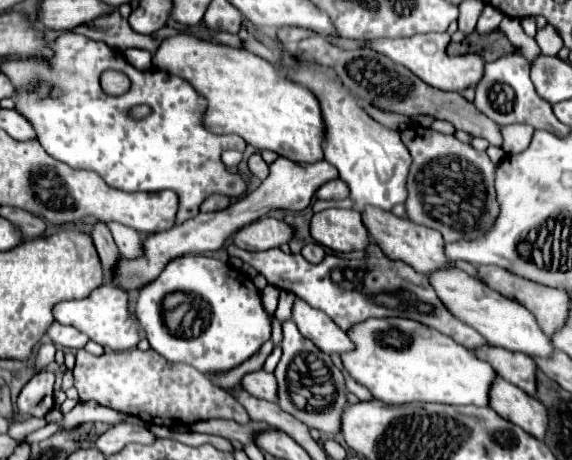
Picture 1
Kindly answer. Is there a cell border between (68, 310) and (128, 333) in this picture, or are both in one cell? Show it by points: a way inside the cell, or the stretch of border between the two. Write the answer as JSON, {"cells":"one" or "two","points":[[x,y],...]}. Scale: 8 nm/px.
{"cells":"one","points":[[124,338]]}

